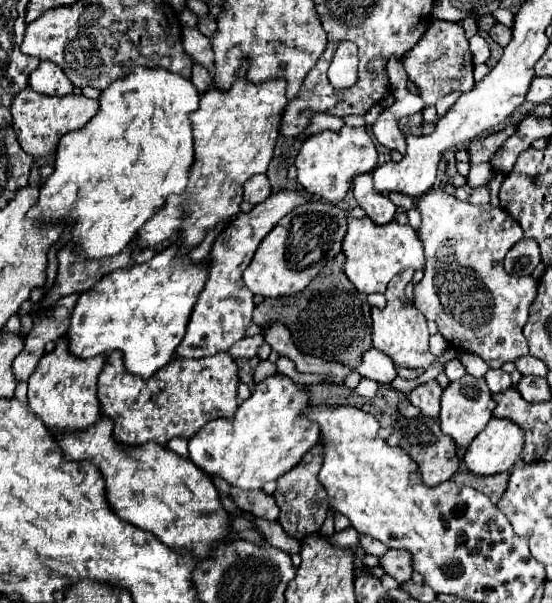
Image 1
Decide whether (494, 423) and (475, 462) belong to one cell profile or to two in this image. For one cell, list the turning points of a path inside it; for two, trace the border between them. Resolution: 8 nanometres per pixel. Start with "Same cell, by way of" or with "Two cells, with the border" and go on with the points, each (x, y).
Same cell, by way of (485, 445)

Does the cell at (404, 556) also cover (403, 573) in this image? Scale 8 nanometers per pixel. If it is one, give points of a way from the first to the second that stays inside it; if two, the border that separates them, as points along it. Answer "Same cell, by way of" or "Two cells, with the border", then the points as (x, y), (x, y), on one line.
Same cell, by way of (404, 573)

